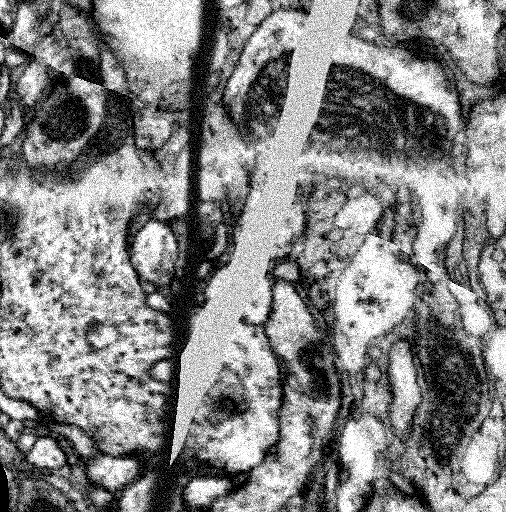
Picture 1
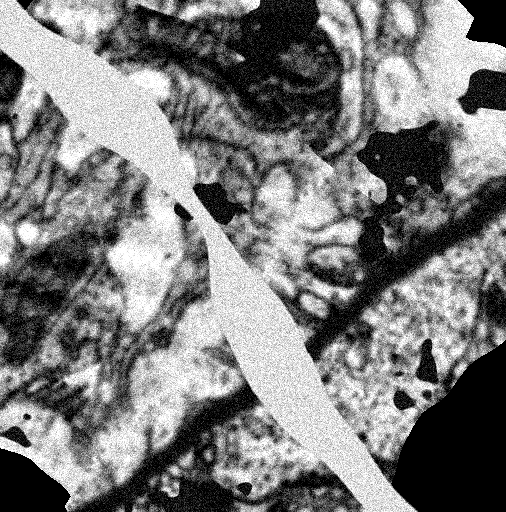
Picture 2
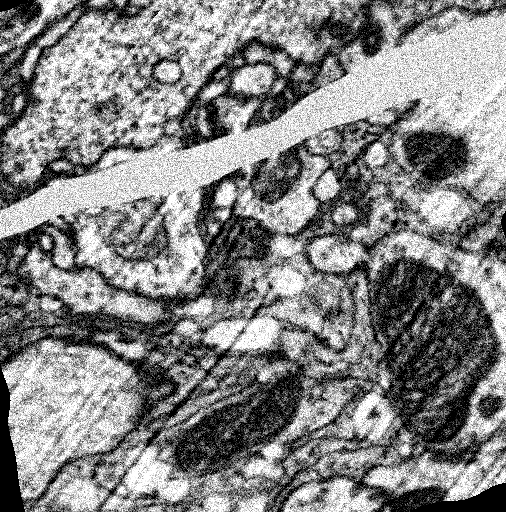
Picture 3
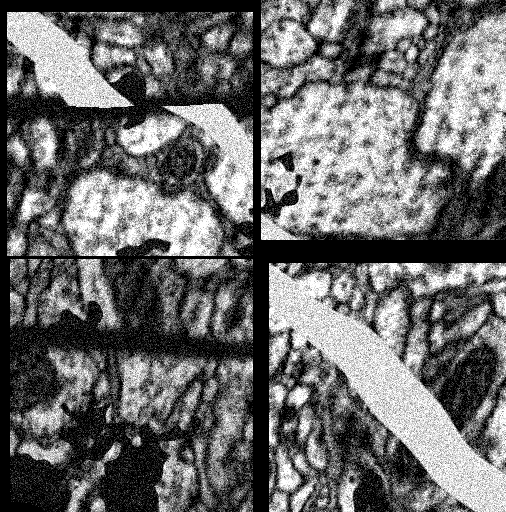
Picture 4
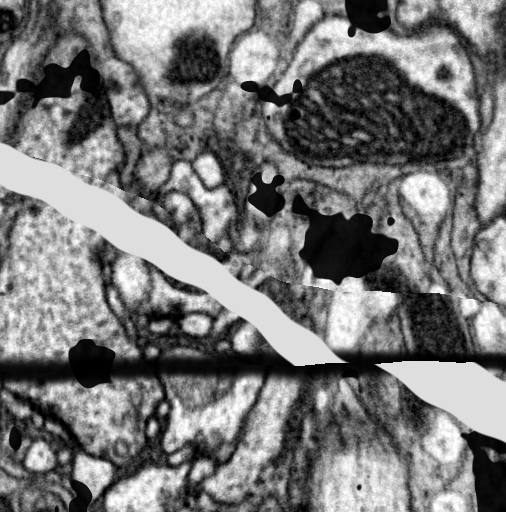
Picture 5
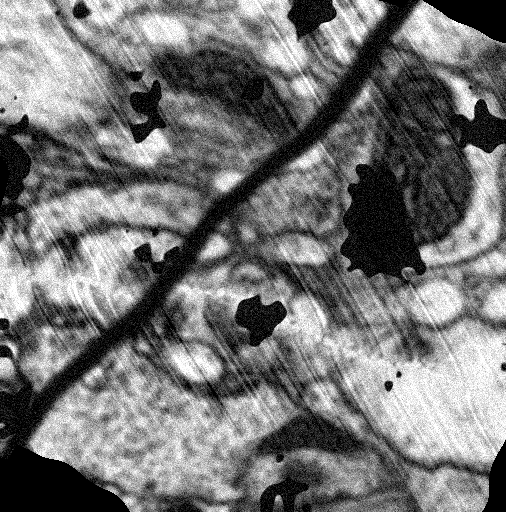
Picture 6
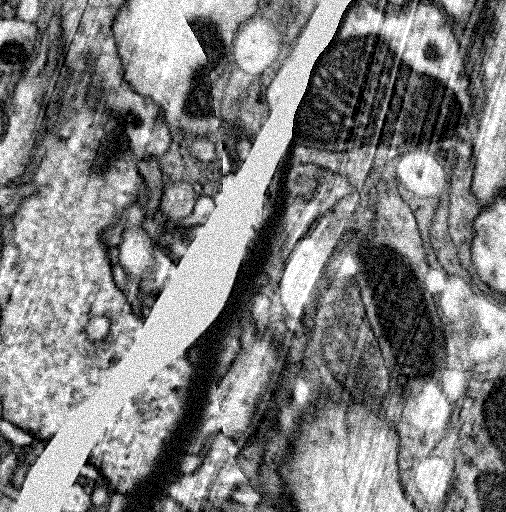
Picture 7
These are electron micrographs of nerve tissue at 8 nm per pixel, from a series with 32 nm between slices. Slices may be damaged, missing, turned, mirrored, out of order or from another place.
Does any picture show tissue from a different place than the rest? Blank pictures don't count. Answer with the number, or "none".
4

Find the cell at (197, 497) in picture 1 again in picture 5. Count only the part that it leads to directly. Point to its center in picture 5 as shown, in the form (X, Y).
(204, 466)

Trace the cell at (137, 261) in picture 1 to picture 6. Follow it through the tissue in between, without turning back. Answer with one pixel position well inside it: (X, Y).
(198, 363)

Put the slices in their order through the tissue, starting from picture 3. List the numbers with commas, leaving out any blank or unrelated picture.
3, 7, 5, 2, 6, 1

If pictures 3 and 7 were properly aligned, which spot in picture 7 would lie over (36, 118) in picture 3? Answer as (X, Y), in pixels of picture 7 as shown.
(106, 457)

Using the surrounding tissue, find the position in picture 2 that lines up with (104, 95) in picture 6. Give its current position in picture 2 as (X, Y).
(38, 414)

